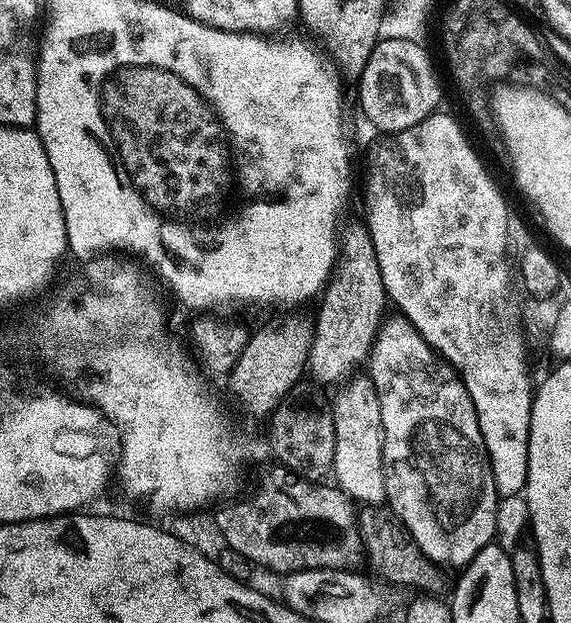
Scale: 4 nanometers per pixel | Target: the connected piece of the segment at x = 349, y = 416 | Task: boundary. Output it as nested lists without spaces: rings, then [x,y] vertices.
[[[352,374],[347,384],[335,395],[335,400],[330,400],[329,412],[335,430],[335,459],[333,466],[334,482],[340,491],[350,495],[352,500],[359,505],[379,505],[387,498],[385,493],[385,473],[383,472],[383,430],[381,429],[381,405],[379,394],[373,385],[370,374]]]

